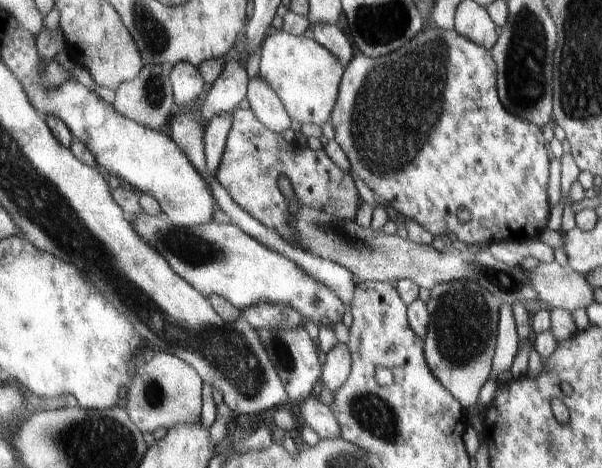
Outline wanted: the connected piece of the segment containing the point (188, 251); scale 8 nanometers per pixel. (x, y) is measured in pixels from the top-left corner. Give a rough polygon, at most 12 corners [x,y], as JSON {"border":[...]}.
{"border":[[130,219],[207,298],[292,306],[332,329],[335,291],[234,223]]}

